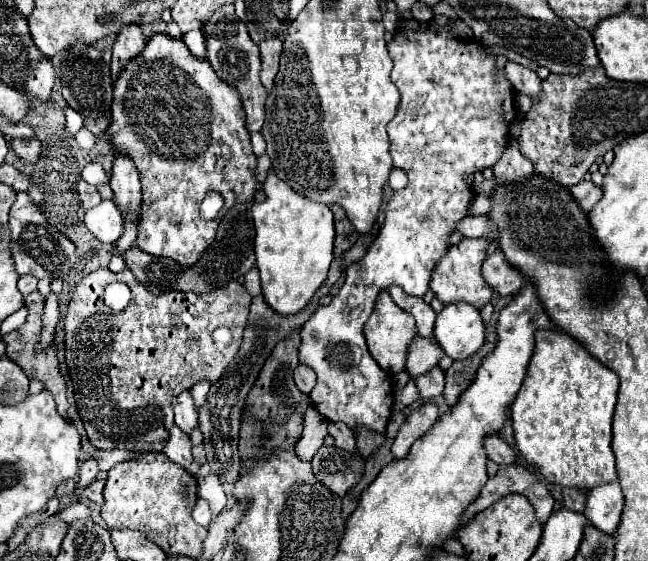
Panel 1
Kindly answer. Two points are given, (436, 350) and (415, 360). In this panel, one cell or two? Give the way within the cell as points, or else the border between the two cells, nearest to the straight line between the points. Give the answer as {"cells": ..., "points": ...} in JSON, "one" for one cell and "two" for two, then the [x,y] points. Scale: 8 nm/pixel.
{"cells":"one","points":[[426,354]]}

